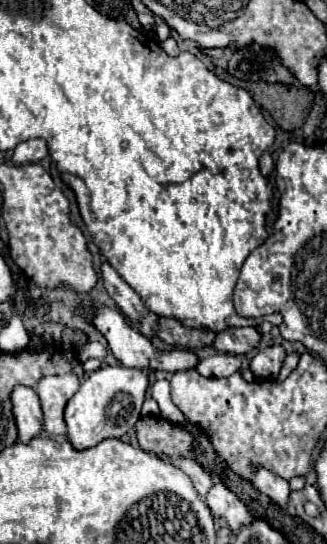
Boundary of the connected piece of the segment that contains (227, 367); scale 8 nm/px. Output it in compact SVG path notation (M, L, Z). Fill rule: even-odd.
M217 353L213 357L203 359L195 368L198 373L205 377L229 377L241 367L241 357L239 355L229 355L229 353Z

